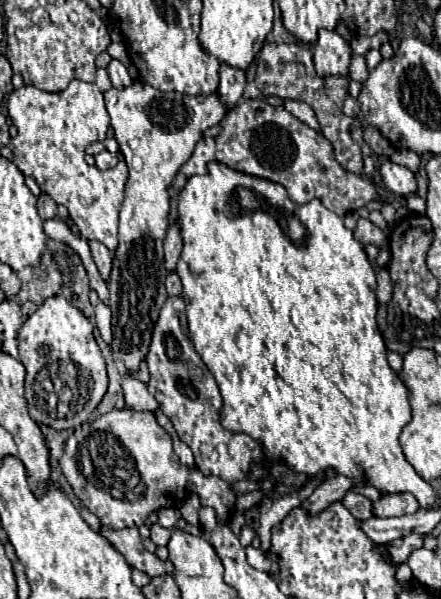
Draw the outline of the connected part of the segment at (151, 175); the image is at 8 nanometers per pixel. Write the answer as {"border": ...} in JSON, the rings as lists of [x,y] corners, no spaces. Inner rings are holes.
{"border":[[[134,82],[124,90],[112,88],[104,92],[104,98],[116,140],[130,170],[120,210],[120,244],[114,254],[108,284],[112,308],[110,350],[114,360],[120,360],[126,372],[136,376],[140,362],[146,360],[158,312],[168,298],[164,288],[166,268],[162,244],[168,230],[170,182],[188,156],[192,156],[204,130],[222,122],[226,106],[216,92],[208,96],[188,96],[180,92],[160,92],[144,82]]]}

